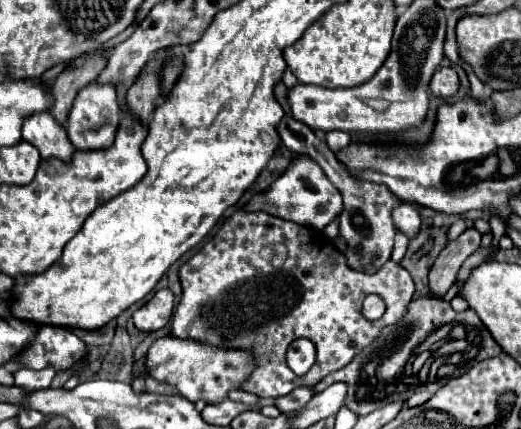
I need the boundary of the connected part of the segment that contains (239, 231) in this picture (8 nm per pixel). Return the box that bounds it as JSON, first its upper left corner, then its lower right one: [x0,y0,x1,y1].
[170,211,414,397]

